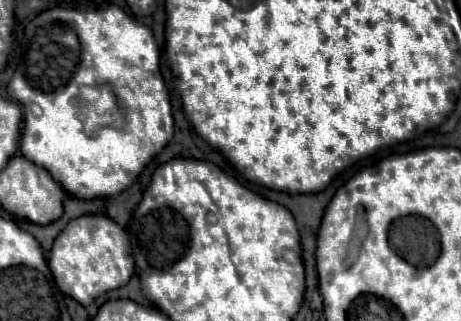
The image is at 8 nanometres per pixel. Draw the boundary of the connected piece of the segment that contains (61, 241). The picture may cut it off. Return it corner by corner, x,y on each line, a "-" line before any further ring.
81,215
71,219
53,241
49,269
53,271
57,287
61,287
65,295
73,297
81,305
89,305
95,297
123,287
135,271
135,261
123,227
107,215

